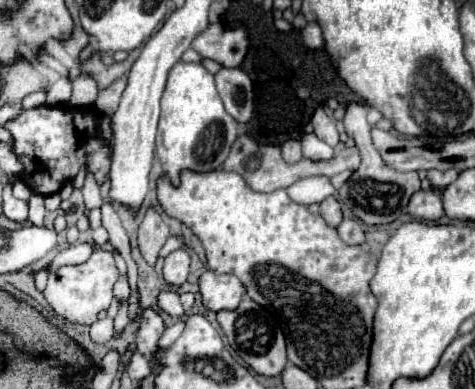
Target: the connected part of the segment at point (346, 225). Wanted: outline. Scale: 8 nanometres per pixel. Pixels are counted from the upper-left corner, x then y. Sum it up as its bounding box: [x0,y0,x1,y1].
[337,218,365,246]

